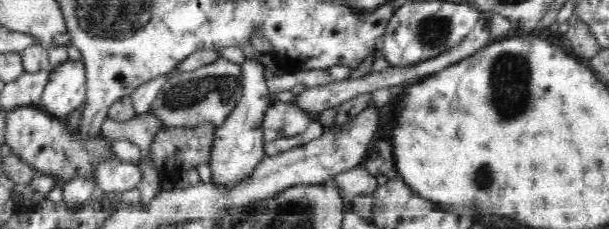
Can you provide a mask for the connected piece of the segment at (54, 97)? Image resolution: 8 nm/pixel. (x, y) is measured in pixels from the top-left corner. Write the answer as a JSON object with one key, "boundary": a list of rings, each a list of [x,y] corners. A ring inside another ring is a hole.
{"boundary":[[[63,60],[59,66],[50,67],[49,78],[49,83],[40,101],[40,108],[54,118],[65,120],[71,112],[81,108],[81,104],[86,100],[87,82],[84,62],[82,60]]]}

